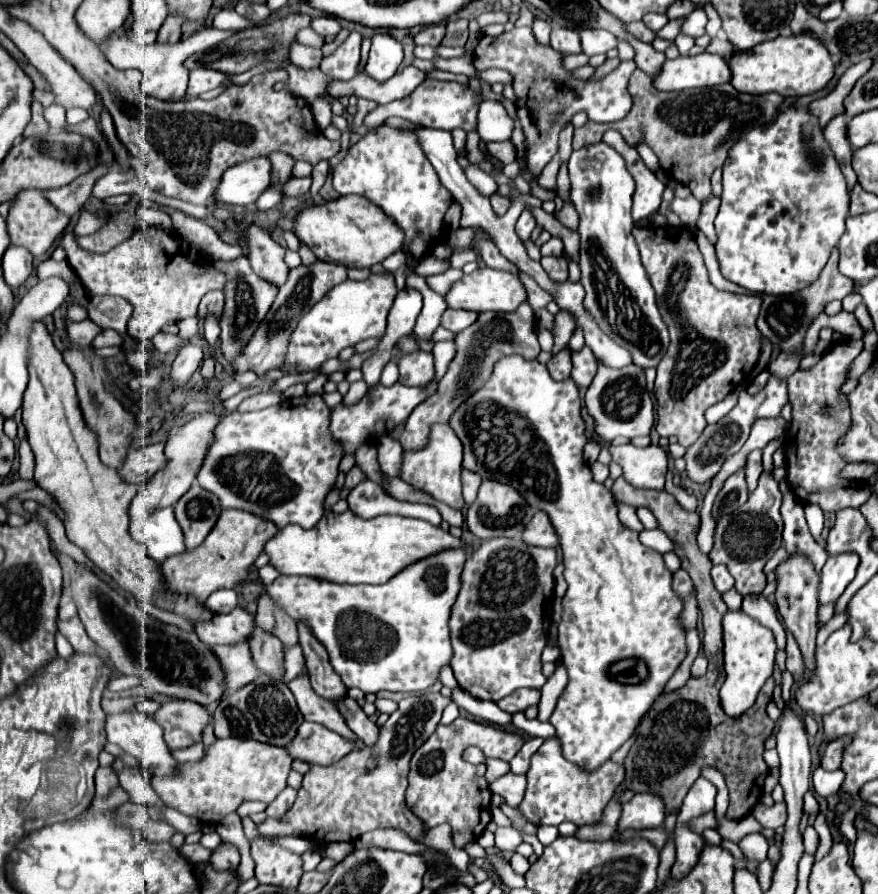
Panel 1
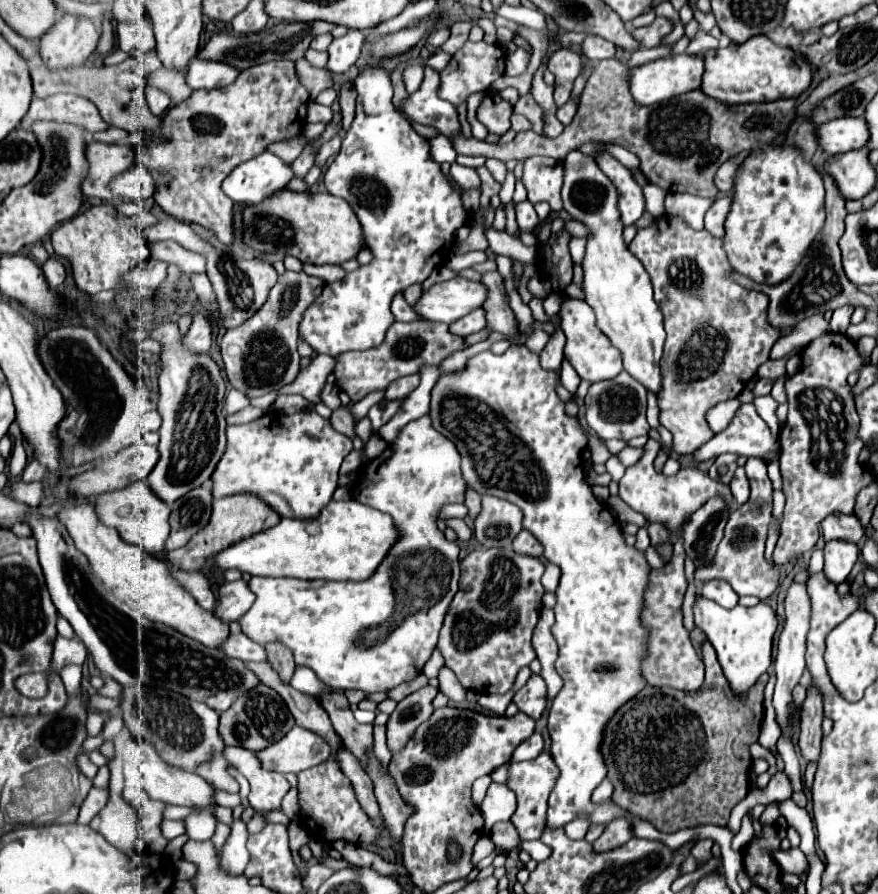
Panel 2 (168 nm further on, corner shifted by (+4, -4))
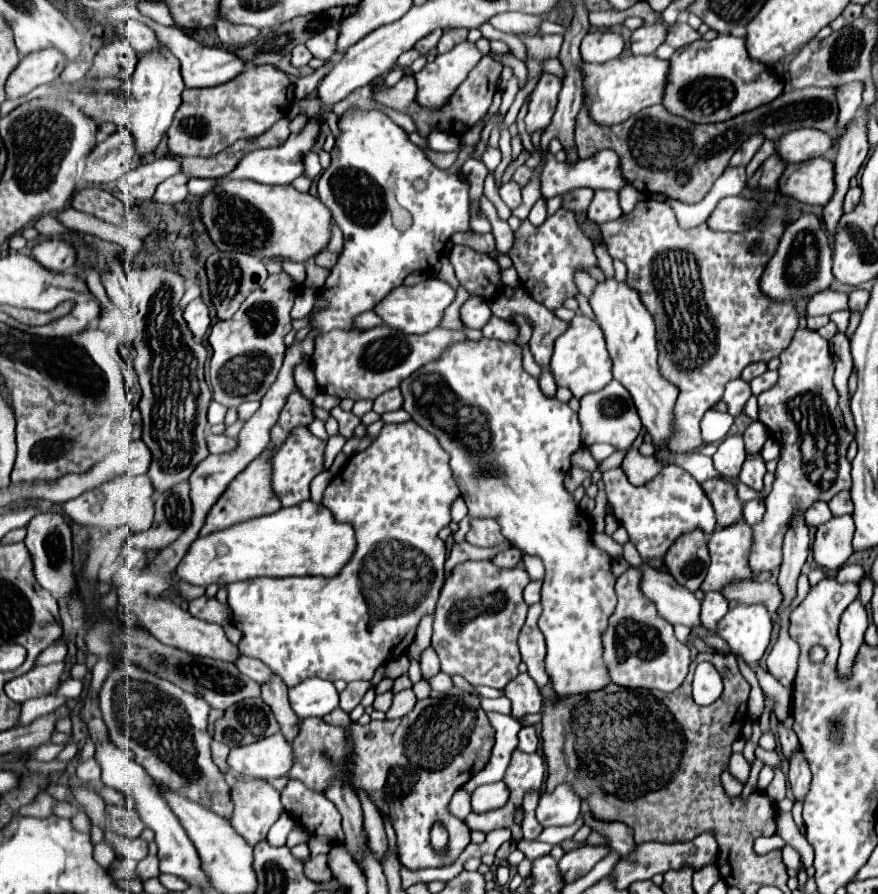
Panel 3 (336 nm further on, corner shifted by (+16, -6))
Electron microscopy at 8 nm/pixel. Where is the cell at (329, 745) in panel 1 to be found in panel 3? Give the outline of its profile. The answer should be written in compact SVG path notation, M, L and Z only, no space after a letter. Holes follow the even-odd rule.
M276 733L258 743L234 747L228 753L228 767L238 777L284 777L292 767L292 745L288 745L284 735Z

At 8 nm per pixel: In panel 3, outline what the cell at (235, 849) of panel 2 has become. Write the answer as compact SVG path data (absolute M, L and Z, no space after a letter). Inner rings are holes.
M136 665L112 669L112 673L106 677L106 681L100 689L98 699L100 699L102 719L108 729L108 737L120 749L130 749L136 755L136 761L148 771L148 775L152 779L156 779L170 791L176 791L182 797L188 797L188 799L200 803L202 807L210 809L212 813L216 813L220 817L228 819L228 815L232 815L232 801L228 799L230 787L226 785L224 775L220 773L220 769L214 765L214 761L210 757L210 737L206 733L210 705L204 699L200 699L192 693L186 693L180 687L176 687L174 683L160 679L154 673L144 671L142 667L136 667Z

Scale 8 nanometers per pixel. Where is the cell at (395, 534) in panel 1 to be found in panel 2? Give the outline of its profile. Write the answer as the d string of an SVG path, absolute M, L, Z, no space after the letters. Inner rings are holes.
M332 501L312 521L282 519L266 533L252 535L228 551L214 557L220 569L240 569L262 577L296 577L296 579L328 579L328 581L366 581L386 559L394 543L400 539L396 523L360 501Z

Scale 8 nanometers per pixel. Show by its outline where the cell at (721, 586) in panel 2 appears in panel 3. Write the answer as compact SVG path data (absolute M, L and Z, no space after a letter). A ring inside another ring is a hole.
M706 593L702 601L702 611L700 611L700 621L708 629L716 629L718 621L728 613L728 601L720 593Z

